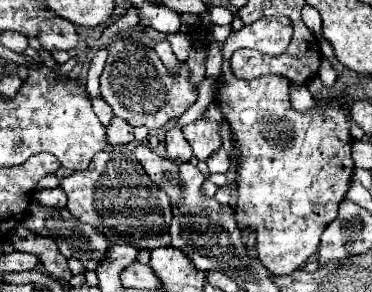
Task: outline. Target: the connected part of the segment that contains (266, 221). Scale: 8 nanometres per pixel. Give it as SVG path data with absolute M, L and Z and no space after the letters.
M286 16L262 18L254 24L248 24L236 32L232 32L222 46L222 74L216 84L214 102L218 102L222 110L222 118L230 124L234 134L234 146L238 152L238 170L236 170L236 190L238 204L236 208L244 208L244 212L236 212L234 218L240 228L252 228L256 236L256 254L264 262L264 266L276 274L284 276L302 268L308 256L316 254L320 236L326 226L336 218L338 202L344 198L350 178L354 174L354 162L350 156L352 138L350 124L346 120L346 108L352 104L352 96L336 98L334 102L318 102L314 110L300 114L290 106L288 90L290 84L284 76L260 76L254 80L238 80L230 70L230 56L238 48L254 48L268 56L280 56L292 38L292 22Z

